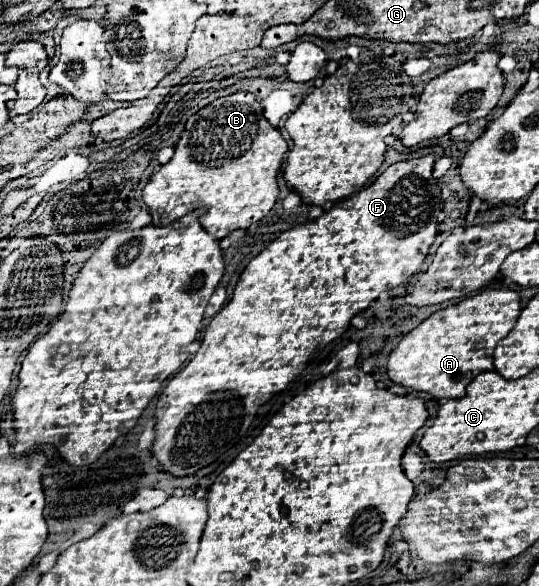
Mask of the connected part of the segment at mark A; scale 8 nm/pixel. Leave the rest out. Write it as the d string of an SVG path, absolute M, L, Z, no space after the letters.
M485 288L477 292L475 296L469 296L461 300L459 304L447 306L435 314L431 314L427 320L423 320L415 330L403 336L401 344L389 354L387 362L387 376L403 386L409 386L413 390L429 392L431 396L439 398L461 398L465 396L467 384L485 370L493 370L493 352L499 340L509 334L509 330L515 326L521 312L519 294L515 290L505 288Z

